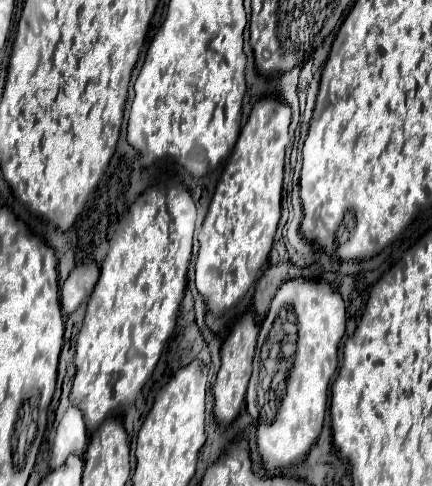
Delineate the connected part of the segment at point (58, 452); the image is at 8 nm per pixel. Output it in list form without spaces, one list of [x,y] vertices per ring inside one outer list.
[[[72,403],[56,427],[50,467],[52,469],[60,467],[68,459],[68,455],[82,455],[86,447],[88,447],[88,433],[84,417],[82,411]]]

